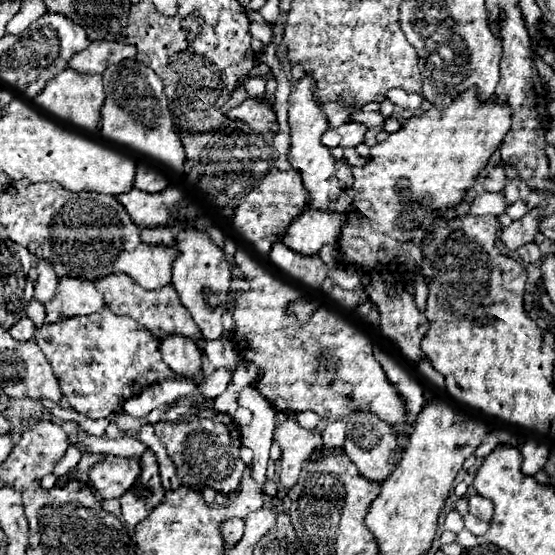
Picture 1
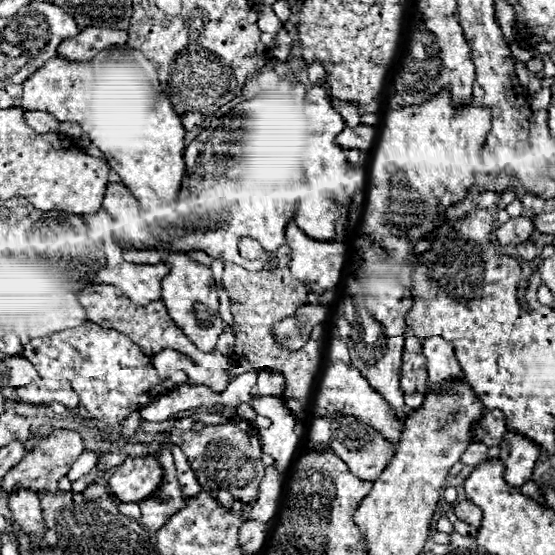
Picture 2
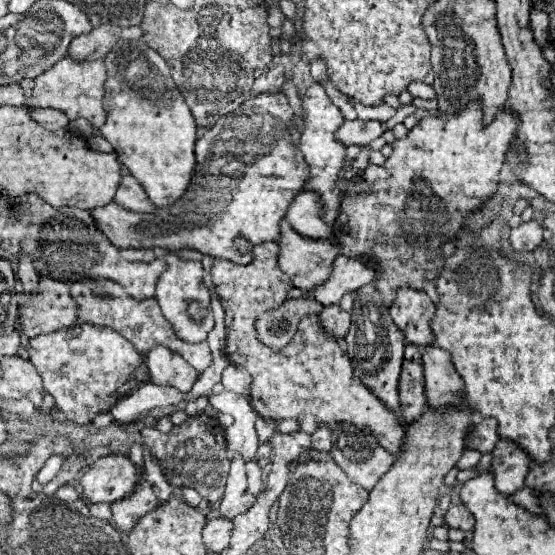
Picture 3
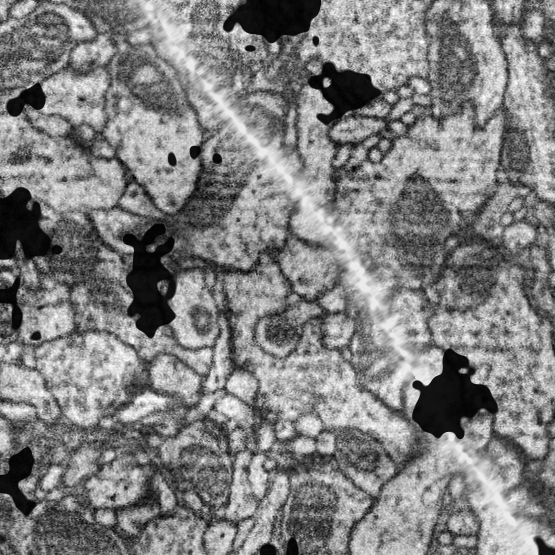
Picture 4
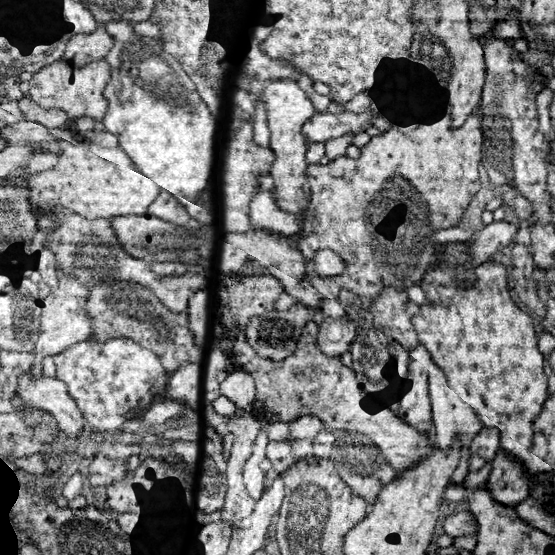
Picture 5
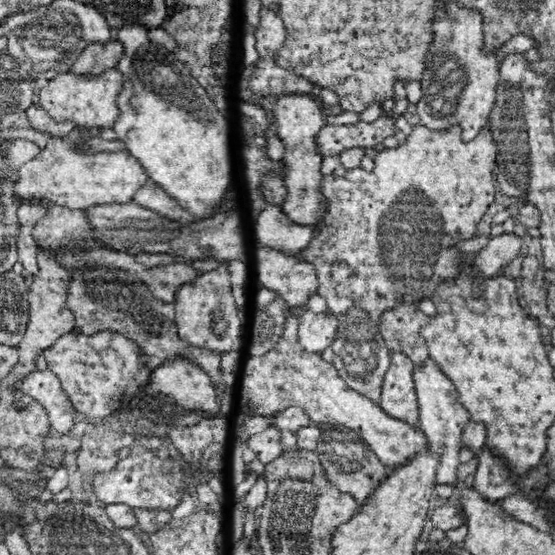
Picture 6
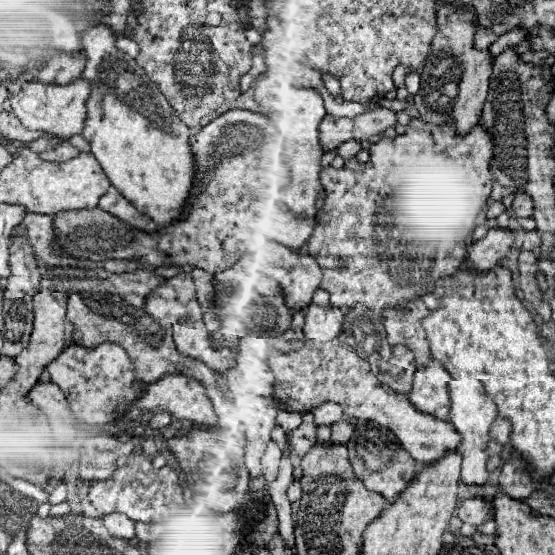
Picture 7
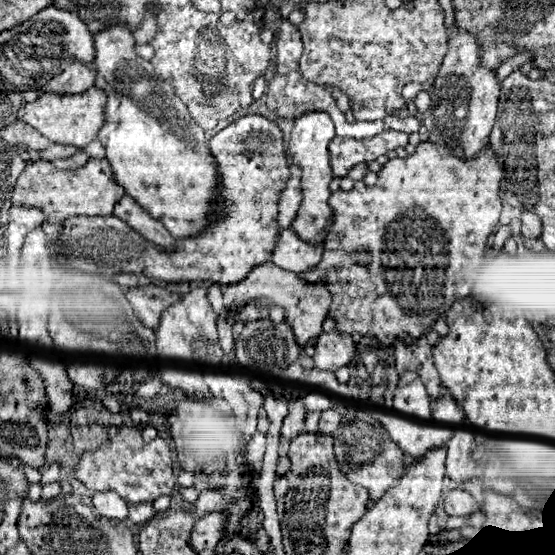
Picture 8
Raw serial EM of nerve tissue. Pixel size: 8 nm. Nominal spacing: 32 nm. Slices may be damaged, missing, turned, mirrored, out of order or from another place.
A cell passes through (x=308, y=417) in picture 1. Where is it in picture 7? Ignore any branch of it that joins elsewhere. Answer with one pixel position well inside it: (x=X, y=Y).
(x=289, y=420)

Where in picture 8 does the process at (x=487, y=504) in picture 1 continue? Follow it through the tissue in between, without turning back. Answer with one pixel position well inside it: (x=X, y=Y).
(x=458, y=503)

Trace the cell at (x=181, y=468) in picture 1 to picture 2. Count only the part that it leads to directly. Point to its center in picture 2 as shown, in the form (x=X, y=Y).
(x=227, y=457)

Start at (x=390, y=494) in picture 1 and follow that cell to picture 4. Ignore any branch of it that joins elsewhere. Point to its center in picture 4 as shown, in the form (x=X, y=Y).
(x=388, y=550)

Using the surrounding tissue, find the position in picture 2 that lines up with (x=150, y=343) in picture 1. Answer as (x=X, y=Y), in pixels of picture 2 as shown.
(x=142, y=354)

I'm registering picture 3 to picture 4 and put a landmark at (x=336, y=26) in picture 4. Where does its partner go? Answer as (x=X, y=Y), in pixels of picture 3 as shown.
(x=339, y=31)

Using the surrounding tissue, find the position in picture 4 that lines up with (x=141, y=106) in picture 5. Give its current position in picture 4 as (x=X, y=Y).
(x=137, y=116)

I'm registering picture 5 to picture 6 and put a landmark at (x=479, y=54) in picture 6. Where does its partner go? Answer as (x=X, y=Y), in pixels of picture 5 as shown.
(x=463, y=44)

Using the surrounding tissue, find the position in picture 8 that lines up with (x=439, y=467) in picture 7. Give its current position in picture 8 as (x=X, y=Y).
(x=425, y=457)

